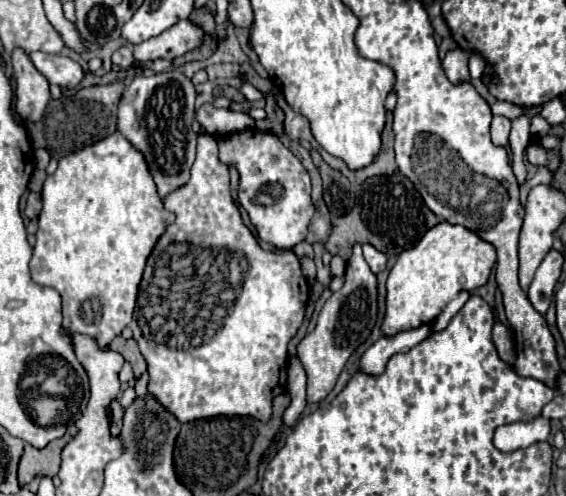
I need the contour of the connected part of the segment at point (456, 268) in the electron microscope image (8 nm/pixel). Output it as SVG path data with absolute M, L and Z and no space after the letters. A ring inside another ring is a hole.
M448 222L434 226L432 230L428 230L428 234L424 234L424 238L412 250L406 250L398 256L396 264L392 266L392 270L388 274L388 280L386 280L386 316L384 316L384 322L380 326L382 336L396 336L398 332L414 330L422 324L436 320L442 314L442 310L448 306L448 302L460 290L472 292L472 290L484 286L490 278L494 262L496 262L494 246L480 240L470 230L464 230L464 226L452 226Z

